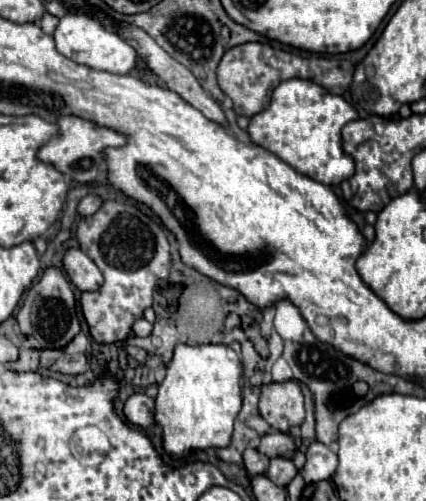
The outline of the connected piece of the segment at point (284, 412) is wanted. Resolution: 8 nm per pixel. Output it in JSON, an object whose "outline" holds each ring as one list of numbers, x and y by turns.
{"outline":[[293,379,263,385,259,395,259,415,283,433,287,433,291,425,301,425,305,419,301,385]]}

